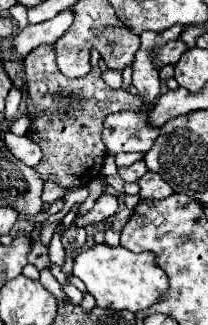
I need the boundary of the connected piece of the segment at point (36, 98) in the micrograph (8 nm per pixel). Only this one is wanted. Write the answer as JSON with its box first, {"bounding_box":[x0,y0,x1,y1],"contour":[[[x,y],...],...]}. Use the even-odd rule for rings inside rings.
{"bounding_box":[23,46,143,188],"contour":[[[53,46],[35,48],[23,60],[27,80],[27,114],[31,116],[27,138],[31,138],[43,150],[43,158],[35,166],[43,182],[47,182],[49,176],[55,176],[53,180],[61,188],[79,188],[95,180],[107,154],[101,140],[103,120],[109,114],[139,110],[143,106],[139,96],[109,88],[101,78],[97,62],[99,58],[93,58],[93,68],[87,76],[67,78],[55,64]]]}

